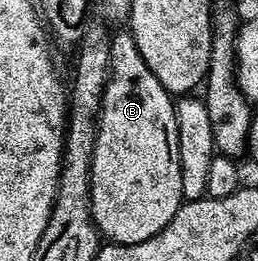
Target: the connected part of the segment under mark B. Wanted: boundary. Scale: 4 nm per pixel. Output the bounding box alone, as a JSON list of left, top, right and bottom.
[89,29,183,243]

